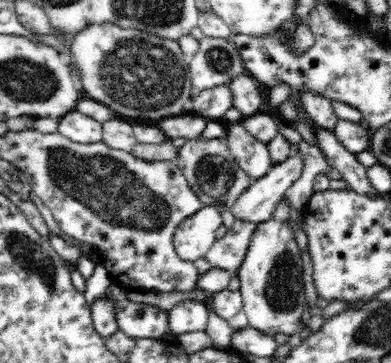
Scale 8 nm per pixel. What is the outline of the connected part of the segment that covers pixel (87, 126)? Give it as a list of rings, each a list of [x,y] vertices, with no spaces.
[[[78,110],[70,111],[59,120],[58,131],[76,143],[102,142],[102,124]]]

